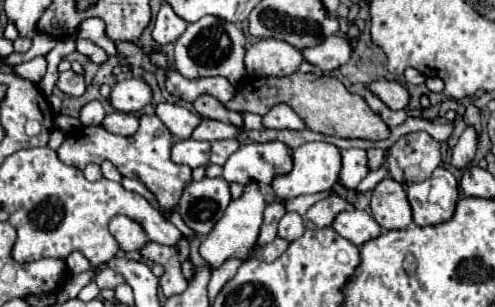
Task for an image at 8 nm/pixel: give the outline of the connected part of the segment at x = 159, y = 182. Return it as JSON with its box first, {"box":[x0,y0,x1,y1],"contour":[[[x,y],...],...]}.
{"box":[59,115,191,215],"contour":[[[143,115],[141,125],[135,135],[131,137],[119,137],[113,133],[107,133],[103,127],[81,127],[75,133],[69,133],[65,137],[65,143],[59,147],[59,159],[65,165],[73,165],[77,169],[83,169],[87,163],[103,163],[111,161],[123,177],[131,177],[137,181],[143,181],[157,197],[161,205],[161,213],[169,215],[169,211],[179,203],[179,197],[183,189],[191,183],[191,167],[177,165],[171,161],[171,133],[161,123],[157,115]]]}

